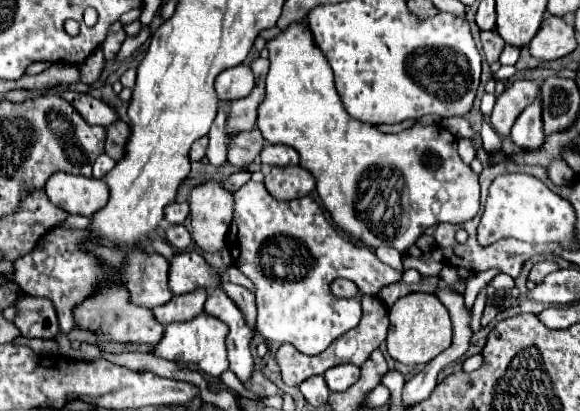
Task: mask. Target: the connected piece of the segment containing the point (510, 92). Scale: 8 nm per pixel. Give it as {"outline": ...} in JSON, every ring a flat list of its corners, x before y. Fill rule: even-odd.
{"outline":[[518,79,502,95,498,95,490,123,498,135,508,137,514,119,538,97,538,85,528,79]]}

